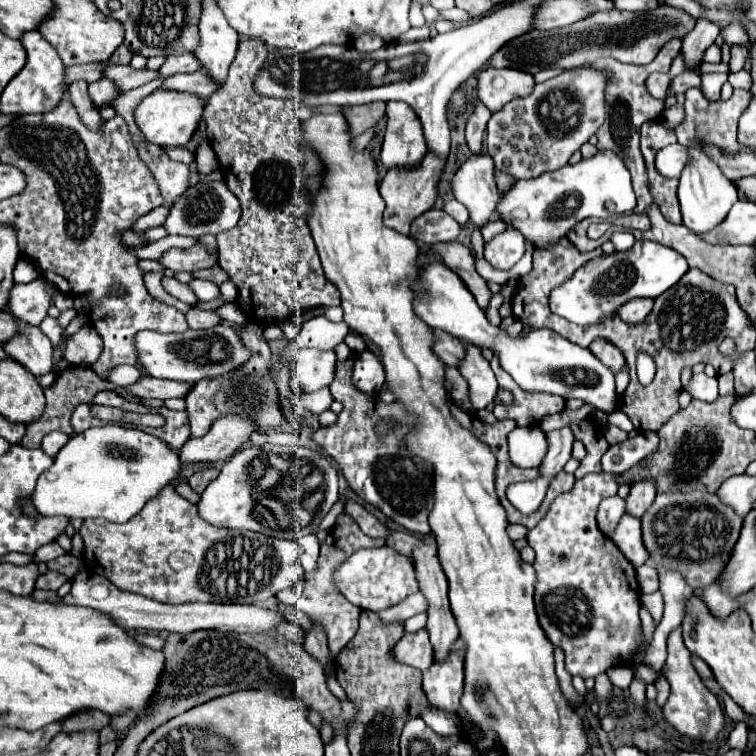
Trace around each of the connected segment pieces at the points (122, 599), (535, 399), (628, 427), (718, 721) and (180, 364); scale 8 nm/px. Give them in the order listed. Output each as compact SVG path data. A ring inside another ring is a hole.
M81 571L73 579L73 589L67 597L59 597L57 591L39 591L35 589L31 593L35 601L47 601L47 603L67 603L77 607L89 607L103 615L109 615L113 623L119 627L133 631L133 629L149 629L149 631L175 631L175 633L191 633L199 629L221 629L221 631L233 631L233 633L265 633L275 627L279 627L285 619L283 613L265 609L261 605L223 605L223 603L183 603L183 605L165 605L147 597L141 597L137 593L121 591L113 587L105 577Z
M491 359L491 367L495 371L495 377L497 377L499 385L503 389L511 391L513 397L515 397L515 405L513 407L497 405L493 409L497 419L513 419L513 421L517 421L519 427L531 427L531 425L539 425L545 415L559 413L559 411L565 409L565 401L561 397L547 395L547 393L527 393L527 391L521 391L513 383L513 379L509 375L505 375L505 371L501 371L497 359Z
M615 411L613 415L609 415L609 423L611 423L611 425L617 425L619 429L623 429L623 431L627 431L627 433L633 433L633 431L635 431L633 423L629 421L629 417L627 417L625 413L621 413L621 411Z
M675 629L669 639L667 639L667 663L663 667L665 677L671 683L671 695L663 707L663 717L665 721L679 731L681 735L687 735L695 741L705 741L705 743L713 743L719 739L721 731L725 729L725 715L721 711L719 699L703 685L703 681L699 679L697 671L691 665L691 653L687 651L687 647L683 645L681 639L681 629Z
M217 325L211 329L187 329L183 333L161 333L161 331L139 331L135 335L135 351L137 351L137 367L147 371L157 379L185 381L197 383L205 377L221 375L245 363L249 359L249 351L245 351L241 339L235 335L231 327Z

